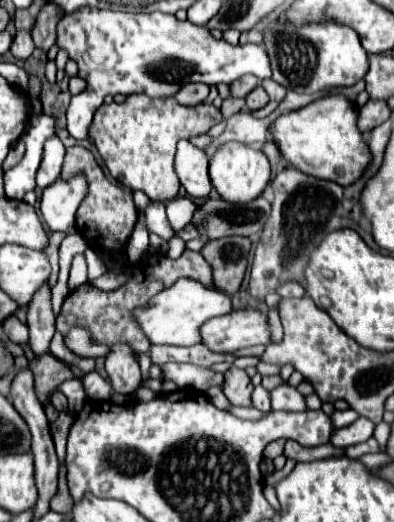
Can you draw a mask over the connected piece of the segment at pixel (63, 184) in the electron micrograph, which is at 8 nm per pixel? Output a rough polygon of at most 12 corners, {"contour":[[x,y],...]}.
{"contour":[[79,175],[43,191],[41,215],[51,231],[75,233],[87,193]]}

